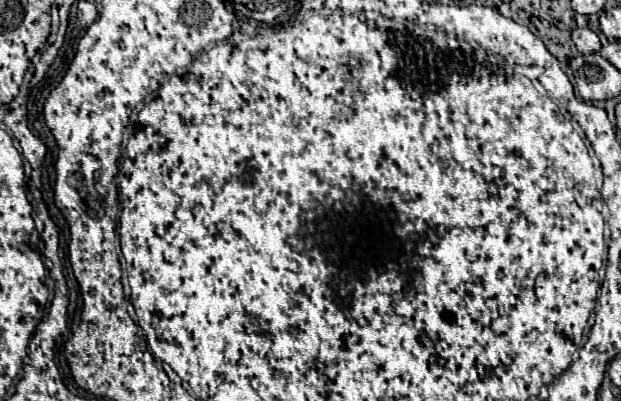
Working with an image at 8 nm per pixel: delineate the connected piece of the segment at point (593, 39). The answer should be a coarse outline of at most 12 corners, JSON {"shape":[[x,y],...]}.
{"shape":[[575,28],[571,38],[581,54],[599,52],[599,36]]}

